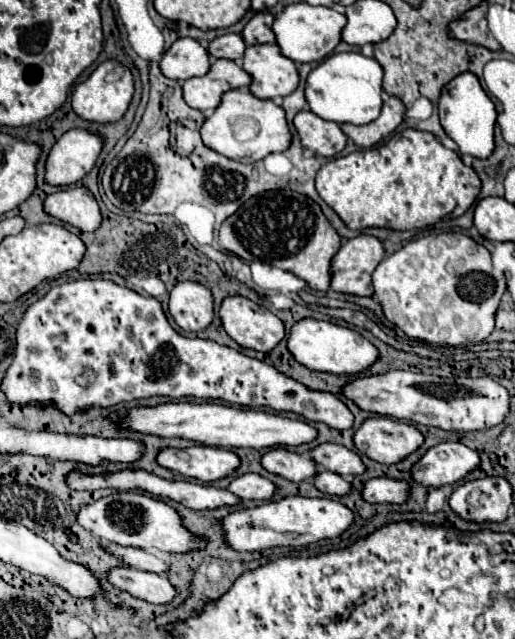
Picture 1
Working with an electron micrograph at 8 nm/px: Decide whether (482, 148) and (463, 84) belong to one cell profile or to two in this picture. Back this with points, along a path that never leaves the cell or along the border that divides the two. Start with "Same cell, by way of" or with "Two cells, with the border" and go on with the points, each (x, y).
Same cell, by way of (481, 115)

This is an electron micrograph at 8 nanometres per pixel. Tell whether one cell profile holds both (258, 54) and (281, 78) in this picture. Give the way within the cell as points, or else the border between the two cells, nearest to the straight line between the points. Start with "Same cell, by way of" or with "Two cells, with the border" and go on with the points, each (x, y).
Same cell, by way of (270, 68)

